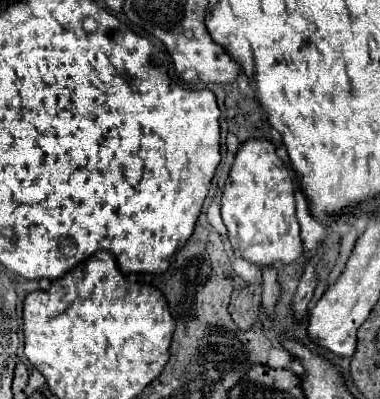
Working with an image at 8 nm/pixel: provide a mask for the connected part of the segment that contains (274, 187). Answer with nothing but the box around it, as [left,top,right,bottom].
[221,138,303,268]

